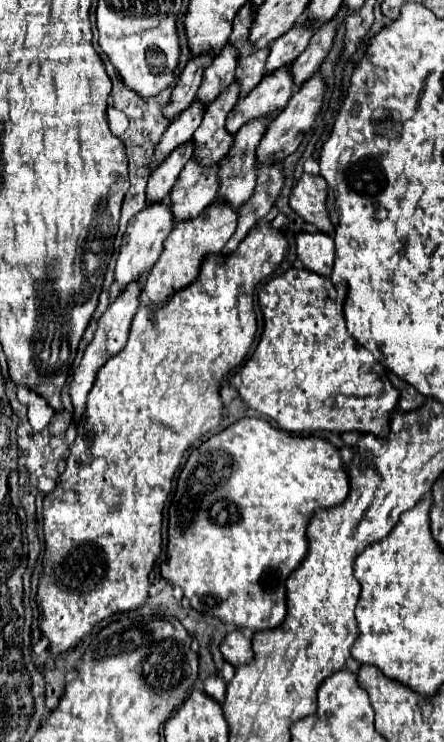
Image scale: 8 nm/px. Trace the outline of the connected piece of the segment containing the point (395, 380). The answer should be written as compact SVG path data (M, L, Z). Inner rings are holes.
M389 373L389 379L393 385L397 385L399 389L399 409L401 411L409 411L409 409L415 409L415 407L421 407L425 403L425 397L415 389L411 387L409 383L401 381L397 375Z

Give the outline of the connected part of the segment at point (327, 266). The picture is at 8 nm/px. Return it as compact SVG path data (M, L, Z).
M297 233L295 235L295 249L299 261L305 269L315 271L319 275L331 275L331 263L335 259L335 245L331 237L325 233Z

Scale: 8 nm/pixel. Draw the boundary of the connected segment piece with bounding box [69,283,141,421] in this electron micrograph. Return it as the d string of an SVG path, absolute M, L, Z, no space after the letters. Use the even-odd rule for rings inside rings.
M135 283L135 287L127 287L127 295L123 295L123 299L115 299L111 301L111 305L107 307L107 311L103 313L103 317L99 319L99 327L95 331L95 337L93 341L89 343L89 347L85 349L85 355L79 363L79 367L75 369L73 373L73 381L71 381L71 389L69 389L69 395L71 395L71 403L73 403L73 421L79 421L83 411L85 411L85 401L87 401L87 395L95 383L95 377L97 377L97 371L111 359L115 357L127 343L127 337L129 337L129 329L131 329L131 321L139 309L139 283Z

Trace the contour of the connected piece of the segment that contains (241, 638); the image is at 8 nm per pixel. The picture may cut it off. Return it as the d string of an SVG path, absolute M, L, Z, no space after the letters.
M229 631L225 639L219 645L219 651L225 661L229 661L233 667L249 663L251 661L251 641L241 631Z

